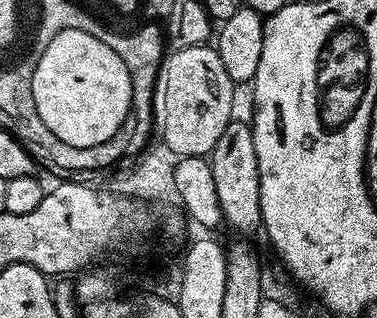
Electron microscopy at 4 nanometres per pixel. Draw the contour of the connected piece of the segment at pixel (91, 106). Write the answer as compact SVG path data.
M65 29L50 42L33 70L32 89L41 121L45 121L61 141L74 147L92 147L101 145L101 141L109 141L109 137L113 137L113 133L117 133L132 114L130 77L124 62L105 45L105 41L97 41L93 33L85 33L81 29Z

